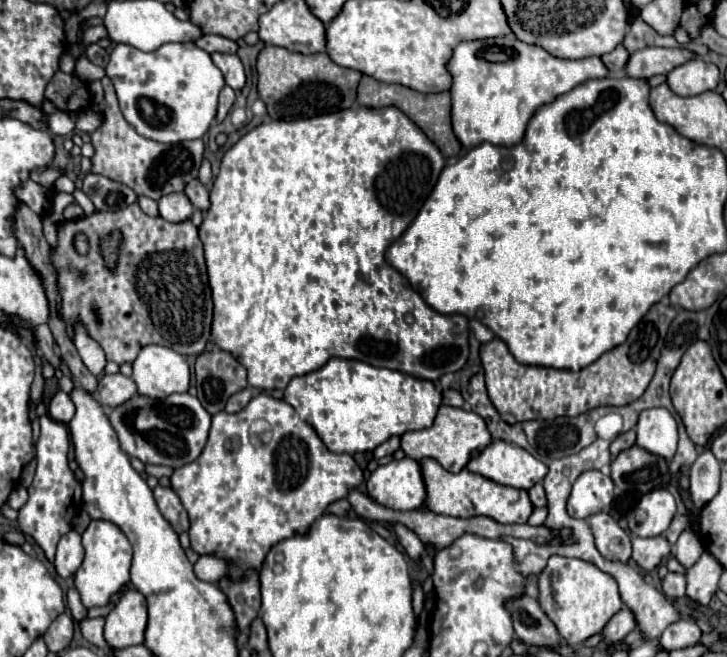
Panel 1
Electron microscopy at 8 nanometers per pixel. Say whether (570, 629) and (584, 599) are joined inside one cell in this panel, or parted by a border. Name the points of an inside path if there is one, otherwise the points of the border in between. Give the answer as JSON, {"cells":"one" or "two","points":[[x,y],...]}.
{"cells":"one","points":[[568,621]]}

